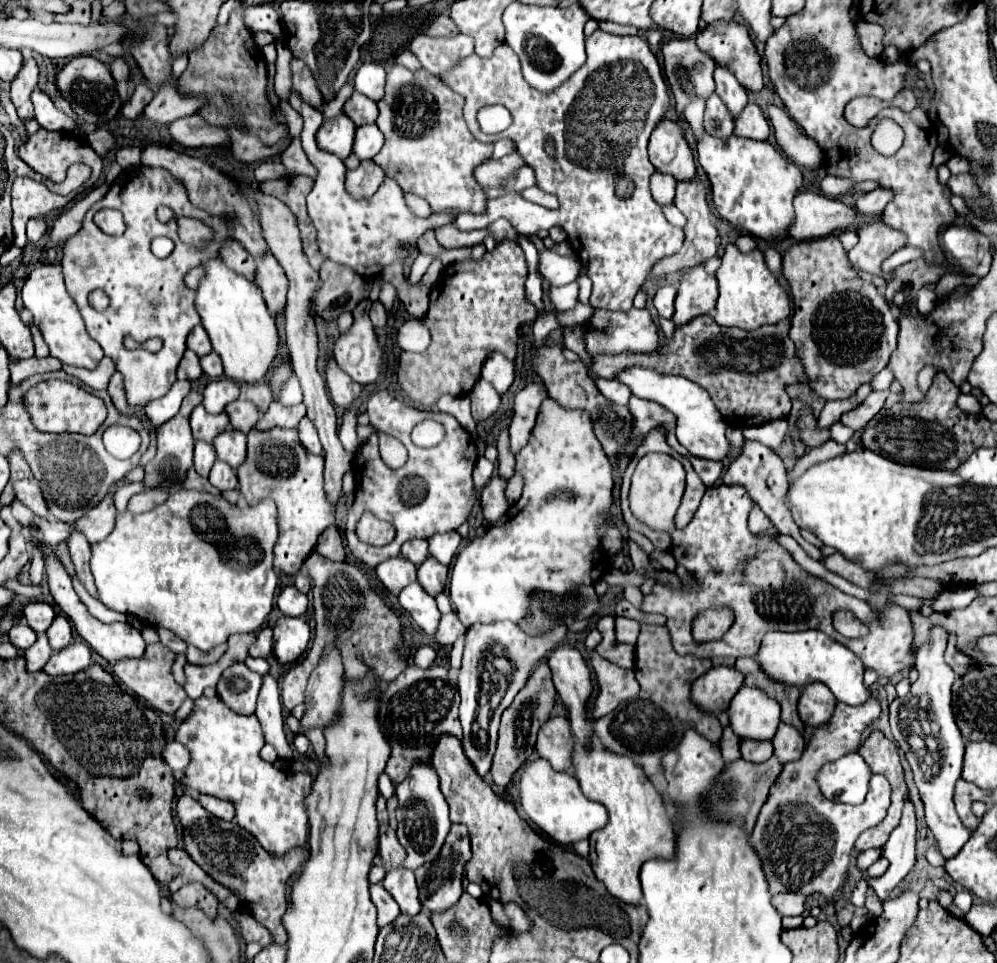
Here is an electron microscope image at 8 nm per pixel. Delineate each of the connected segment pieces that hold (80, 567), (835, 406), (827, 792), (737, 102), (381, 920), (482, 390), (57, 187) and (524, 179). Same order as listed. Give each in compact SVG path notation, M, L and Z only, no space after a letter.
M72 532L68 538L68 550L70 550L70 556L76 566L76 574L78 574L80 582L92 596L96 596L94 578L90 572L90 544L88 544L86 536L82 532Z
M863 384L860 386L856 393L850 398L844 400L827 401L822 409L818 423L835 423L840 420L844 412L848 412L859 404L872 392L871 384Z
M850 752L820 770L818 786L820 792L832 802L862 804L868 792L870 776L872 772L862 756L858 752Z
M716 66L714 72L714 80L716 80L716 94L722 98L722 102L726 104L728 112L732 118L740 116L742 108L748 104L748 92L738 84L738 80L722 66Z
M372 884L370 894L372 894L374 906L378 908L378 926L384 928L386 924L392 924L396 920L396 916L400 914L396 900L384 890L382 884Z
M482 378L474 384L474 388L470 392L470 400L472 400L472 418L476 422L490 418L500 406L498 392L494 392L492 384L486 384L486 380L482 380Z
M74 164L74 166L70 166L68 176L66 176L66 180L64 180L62 184L54 184L54 182L50 182L50 180L46 180L44 184L46 184L54 194L66 196L66 194L78 190L88 178L90 178L90 168L84 166L84 164Z
M522 166L520 170L516 170L516 174L512 174L508 178L508 182L504 184L508 188L508 192L522 192L528 186L534 186L536 178L534 178L534 170L530 166Z

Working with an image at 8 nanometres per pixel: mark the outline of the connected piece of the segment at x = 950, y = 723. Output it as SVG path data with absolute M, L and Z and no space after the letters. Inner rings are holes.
M934 626L930 630L930 638L916 650L916 670L920 672L920 678L910 688L912 696L904 700L898 698L896 706L890 704L890 726L894 740L904 750L912 766L914 782L924 802L926 824L936 838L940 854L946 860L950 860L962 850L962 846L970 838L970 830L960 822L952 802L954 784L962 772L962 756L966 740L962 738L952 714L952 684L956 680L956 674L946 664L944 650L946 650L946 630L942 626ZM918 704L920 704L920 714L916 708ZM916 720L918 722L926 720L932 728L914 728Z

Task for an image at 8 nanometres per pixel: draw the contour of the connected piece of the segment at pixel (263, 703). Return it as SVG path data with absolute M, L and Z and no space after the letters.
M264 676L264 686L258 696L256 718L260 720L266 744L272 744L276 748L280 760L292 760L296 754L294 754L292 746L288 746L286 734L284 734L280 690L278 690L278 684L272 676Z

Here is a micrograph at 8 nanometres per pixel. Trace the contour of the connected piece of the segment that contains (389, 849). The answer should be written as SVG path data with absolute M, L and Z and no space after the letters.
M380 796L378 802L378 822L380 822L380 858L382 862L392 870L400 868L400 864L406 858L406 850L396 838L396 832L388 824L388 810L386 810L386 800Z

